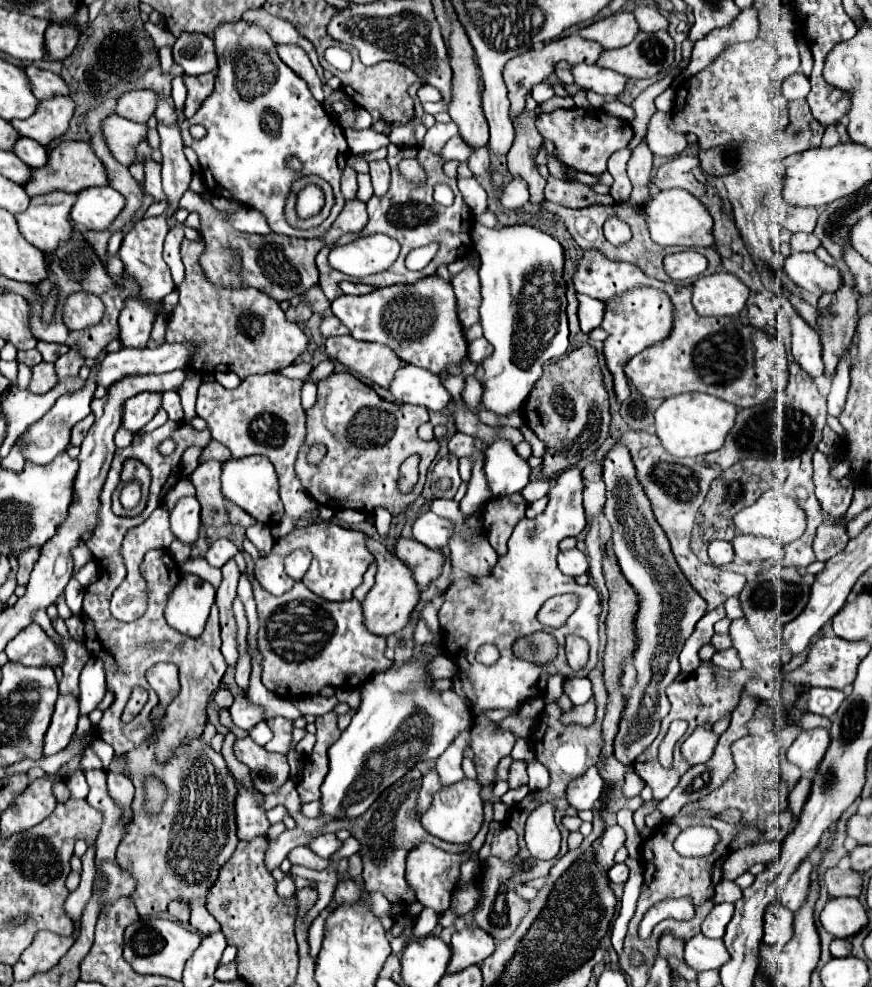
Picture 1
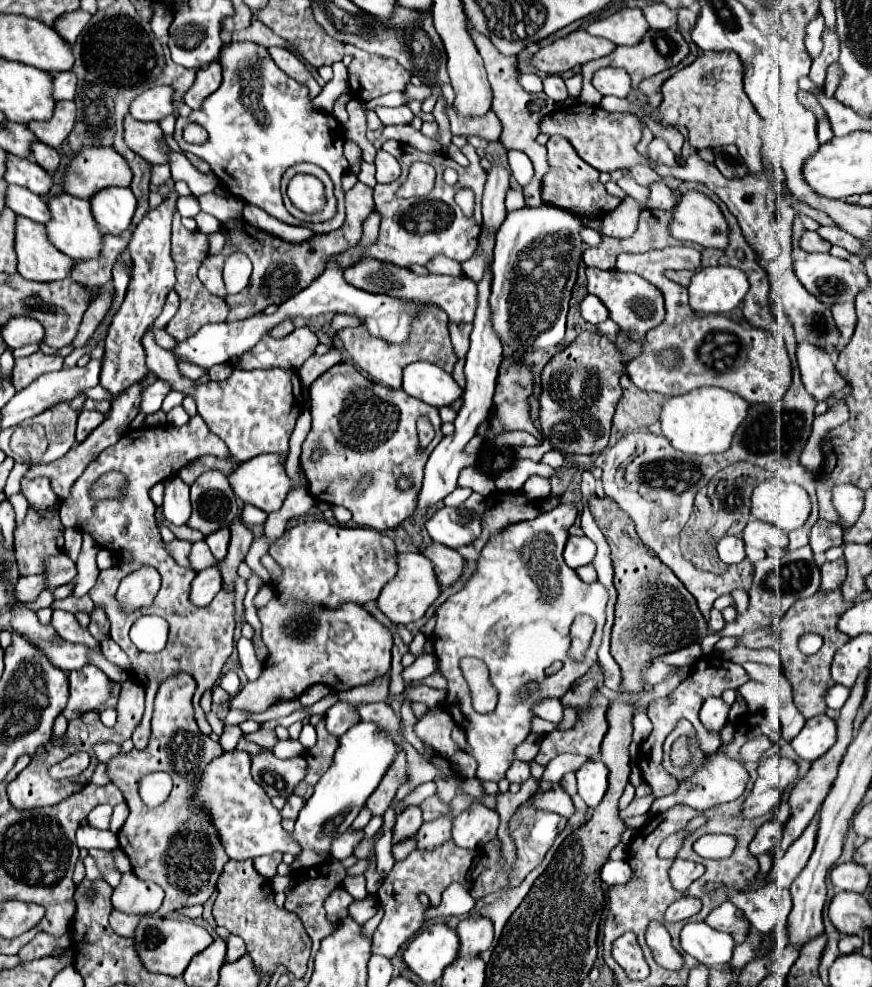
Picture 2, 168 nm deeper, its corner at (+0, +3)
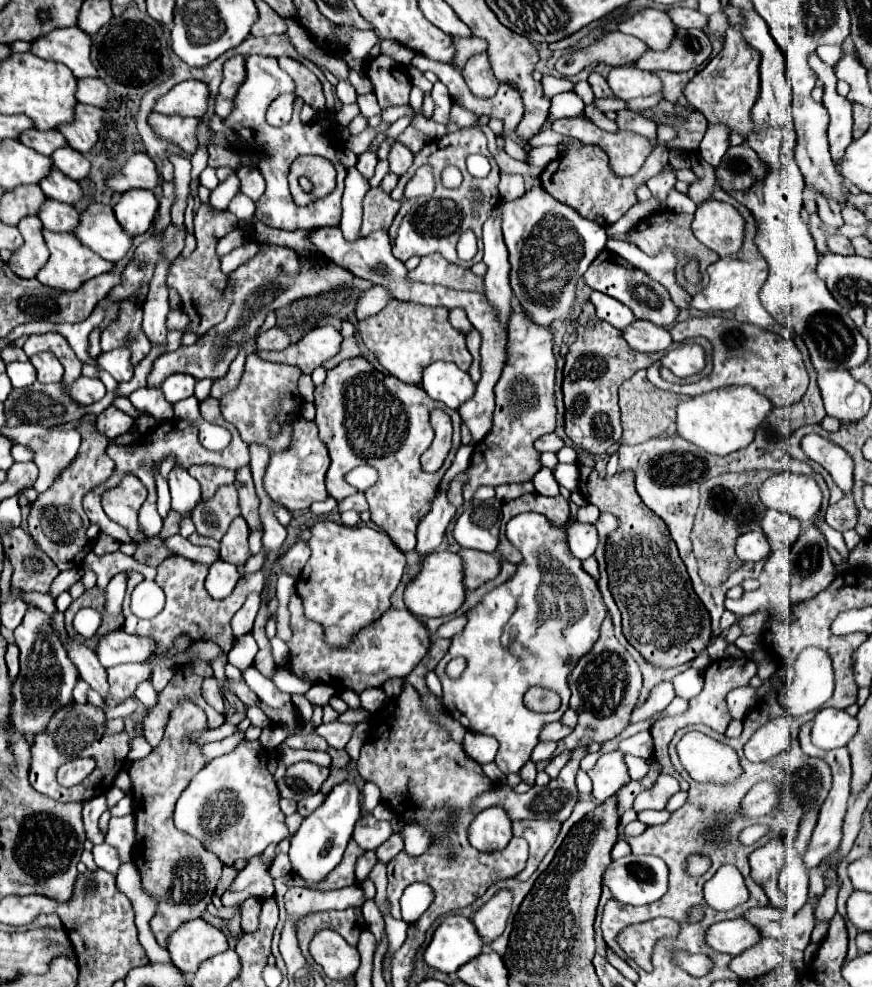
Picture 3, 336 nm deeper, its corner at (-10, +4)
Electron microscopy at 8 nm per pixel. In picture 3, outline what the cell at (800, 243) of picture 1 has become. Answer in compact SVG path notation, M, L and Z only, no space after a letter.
M835 234L835 236L831 236L831 238L827 240L827 244L829 244L829 250L835 252L835 254L841 254L841 256L851 256L851 254L855 254L851 240L845 238L843 234Z

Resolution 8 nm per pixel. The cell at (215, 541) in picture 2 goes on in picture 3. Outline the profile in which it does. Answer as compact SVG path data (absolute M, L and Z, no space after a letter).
M237 516L231 522L229 532L223 536L221 540L221 560L227 560L231 564L245 564L251 558L251 550L249 550L249 526L247 522Z

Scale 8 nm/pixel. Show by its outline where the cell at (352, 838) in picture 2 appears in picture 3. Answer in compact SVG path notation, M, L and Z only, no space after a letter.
M363 816L357 820L355 824L355 832L353 832L353 838L357 840L357 844L365 850L375 850L379 848L389 836L393 834L393 828L391 828L391 822L379 822L375 820L373 816Z

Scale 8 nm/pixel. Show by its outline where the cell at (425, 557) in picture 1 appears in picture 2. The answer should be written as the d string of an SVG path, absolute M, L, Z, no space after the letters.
M433 543L433 545L425 547L421 553L433 563L435 577L441 587L449 587L451 583L455 583L463 571L463 563L465 563L463 557L445 545Z

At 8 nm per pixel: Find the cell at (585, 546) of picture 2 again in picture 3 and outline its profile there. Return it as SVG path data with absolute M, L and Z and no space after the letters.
M579 520L567 522L567 544L573 556L585 560L595 554L597 548L597 530L593 524L585 524Z

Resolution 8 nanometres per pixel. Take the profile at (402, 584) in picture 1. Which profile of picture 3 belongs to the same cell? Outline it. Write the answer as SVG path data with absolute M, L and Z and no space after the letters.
M433 552L423 560L421 574L411 580L405 588L405 604L415 616L447 616L459 610L465 602L465 586L463 586L463 560L457 552Z

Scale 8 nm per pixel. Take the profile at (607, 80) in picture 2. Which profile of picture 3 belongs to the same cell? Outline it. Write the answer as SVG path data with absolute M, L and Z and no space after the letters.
M619 66L609 72L607 78L613 94L621 100L631 100L631 98L647 98L653 94L663 92L663 84L657 78L657 74L639 70L637 66Z

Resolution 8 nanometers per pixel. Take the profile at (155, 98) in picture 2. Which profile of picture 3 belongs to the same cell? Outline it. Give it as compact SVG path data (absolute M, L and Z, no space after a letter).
M185 80L161 96L155 104L155 110L161 114L177 116L205 116L209 104L209 88L199 80Z

